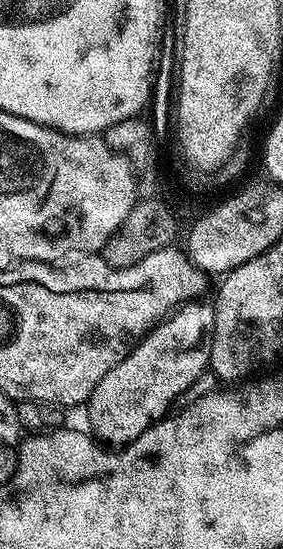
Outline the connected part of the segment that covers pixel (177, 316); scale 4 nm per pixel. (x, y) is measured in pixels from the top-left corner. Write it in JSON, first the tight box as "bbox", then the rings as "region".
{"bbox":[88,301,214,445],"region":[[[202,301],[184,303],[165,319],[155,323],[151,331],[130,350],[130,355],[124,357],[124,361],[120,361],[120,365],[116,365],[112,373],[107,373],[100,385],[96,385],[96,389],[90,394],[88,408],[90,407],[90,423],[94,426],[93,434],[99,440],[110,445],[125,445],[140,437],[140,433],[147,431],[169,412],[166,410],[173,403],[177,404],[181,400],[196,377],[208,370],[214,336],[214,308],[209,302],[200,302]]]}

